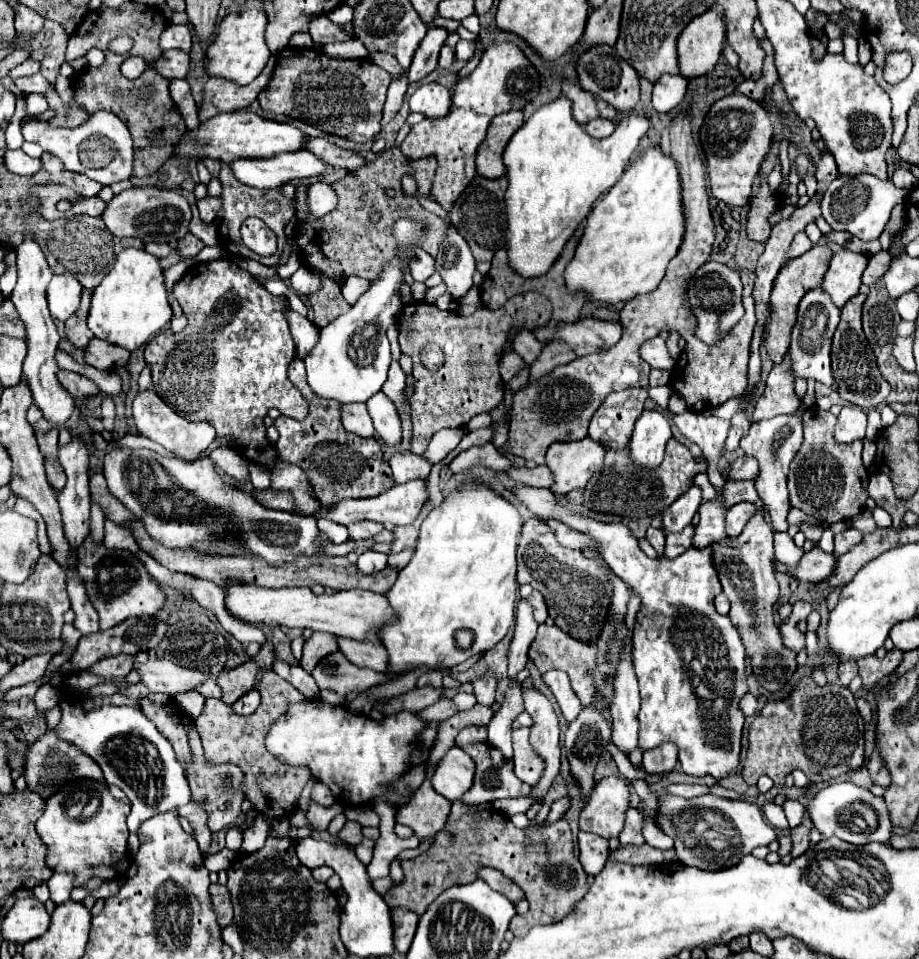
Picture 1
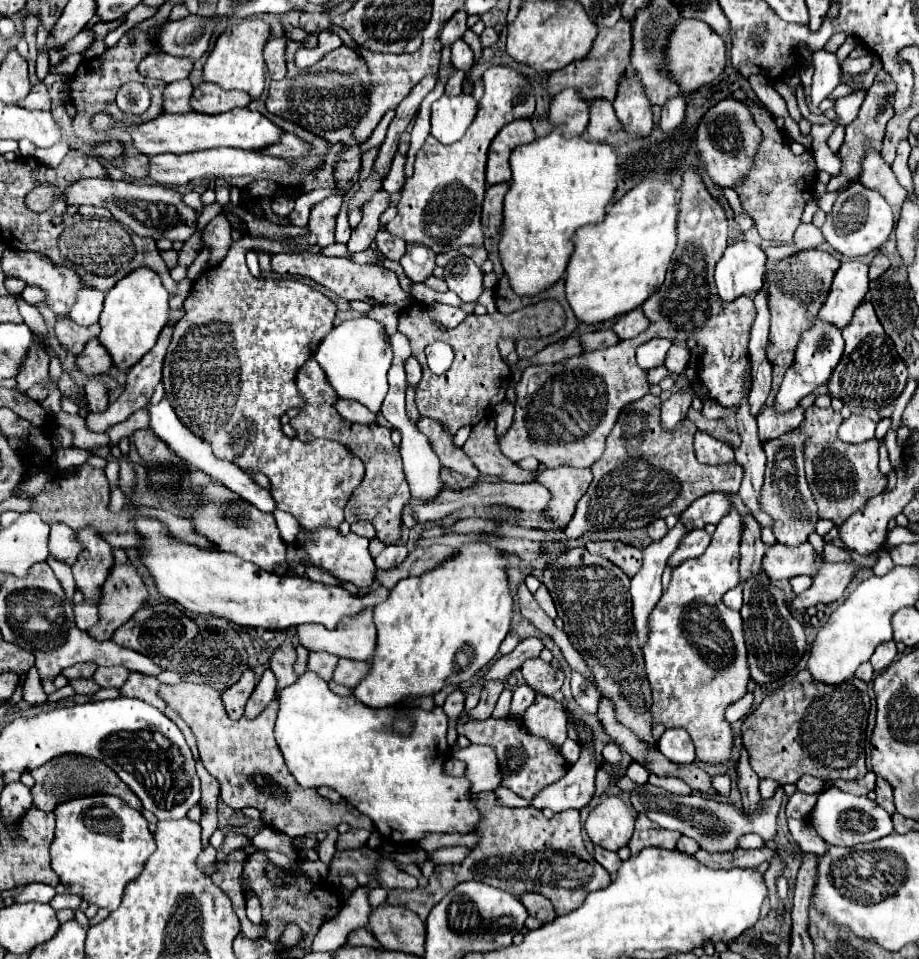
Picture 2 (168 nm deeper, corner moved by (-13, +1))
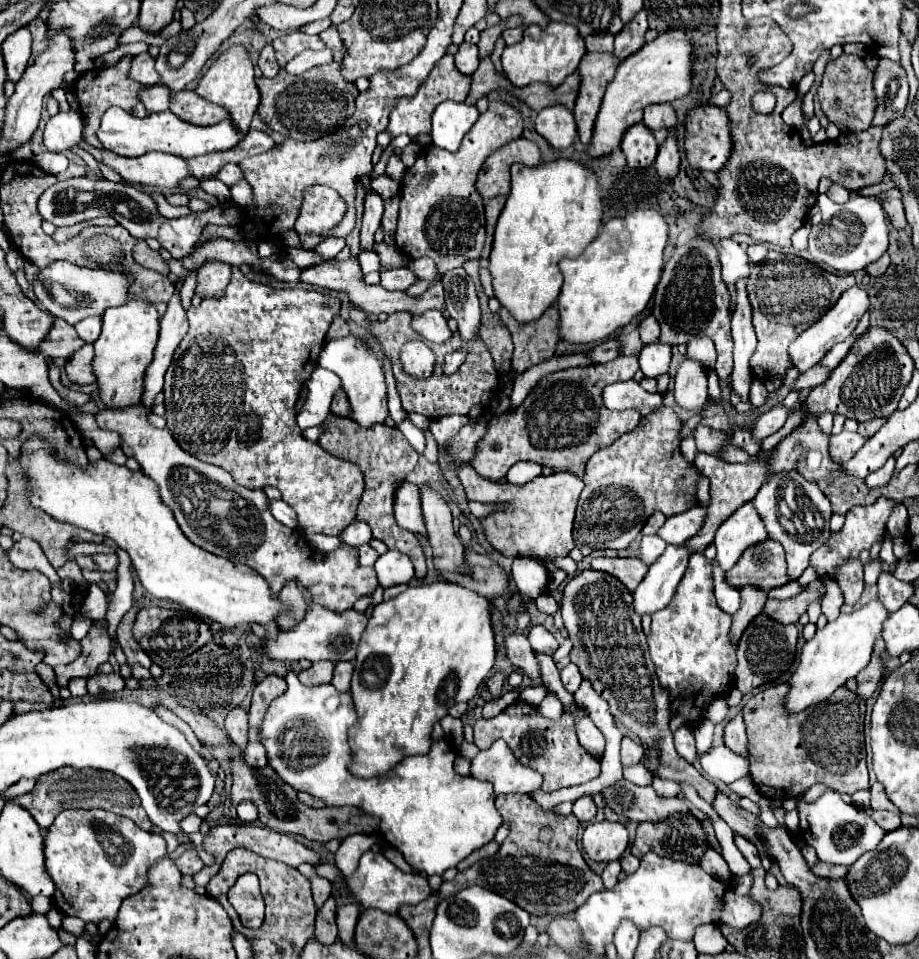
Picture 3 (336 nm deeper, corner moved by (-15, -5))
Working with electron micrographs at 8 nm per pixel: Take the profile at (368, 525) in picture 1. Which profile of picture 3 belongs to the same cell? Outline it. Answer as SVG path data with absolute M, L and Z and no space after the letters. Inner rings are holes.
M354 520L354 522L340 534L340 538L342 538L342 542L348 544L348 546L360 546L360 544L370 544L372 532L370 532L370 526L368 526L368 524Z

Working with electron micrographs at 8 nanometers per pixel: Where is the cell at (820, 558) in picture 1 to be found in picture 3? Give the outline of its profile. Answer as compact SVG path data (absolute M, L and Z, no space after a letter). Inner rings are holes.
M766 540L748 548L738 564L726 572L726 580L734 588L754 584L764 592L784 586L788 582L784 548L774 540Z

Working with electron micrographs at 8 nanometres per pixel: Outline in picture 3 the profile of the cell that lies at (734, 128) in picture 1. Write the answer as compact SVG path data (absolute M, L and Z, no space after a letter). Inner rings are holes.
M698 106L686 116L686 156L690 166L708 172L720 172L726 166L728 156L732 156L732 130L734 124L728 112L720 106Z

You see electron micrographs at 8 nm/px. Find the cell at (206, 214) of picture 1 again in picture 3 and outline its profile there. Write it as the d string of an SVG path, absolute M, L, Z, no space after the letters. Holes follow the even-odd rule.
M210 260L198 270L196 292L202 296L220 296L230 278L230 264Z

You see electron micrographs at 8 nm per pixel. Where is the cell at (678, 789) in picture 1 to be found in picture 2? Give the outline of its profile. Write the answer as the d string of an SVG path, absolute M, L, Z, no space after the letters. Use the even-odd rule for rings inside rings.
M650 774L648 782L654 784L654 786L660 786L660 788L672 792L672 794L690 794L690 792L692 792L692 790L690 790L682 780L678 780L678 778L660 778L660 776L656 776L656 774Z

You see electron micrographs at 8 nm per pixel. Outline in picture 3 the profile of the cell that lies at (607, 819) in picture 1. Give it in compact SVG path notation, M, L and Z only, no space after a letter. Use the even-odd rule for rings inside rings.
M592 822L582 834L582 848L596 862L618 860L628 848L628 830L620 822Z

